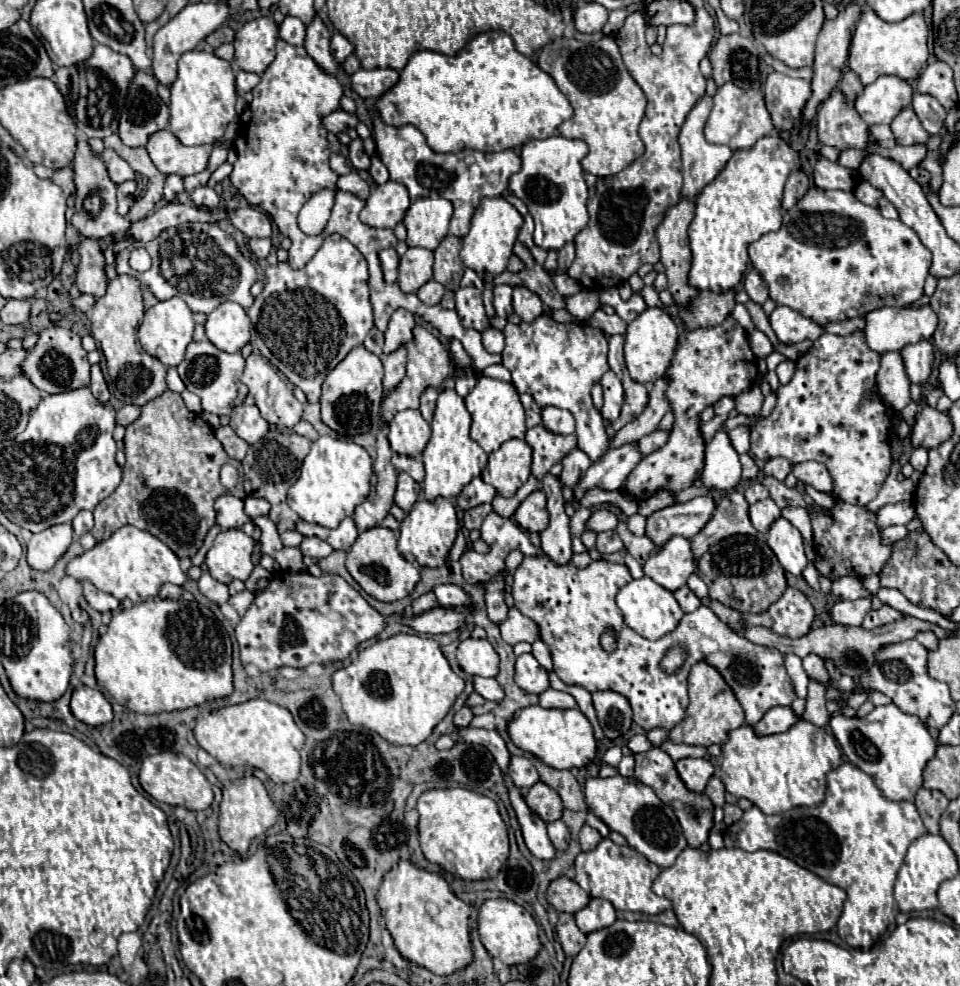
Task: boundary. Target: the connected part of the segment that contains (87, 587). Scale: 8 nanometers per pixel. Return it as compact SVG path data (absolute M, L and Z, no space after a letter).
M84 580L84 582L82 582L82 588L84 588L84 598L86 598L86 602L88 602L94 610L98 610L98 612L118 610L120 602L118 602L114 596L106 594L106 592L102 592L102 590L98 590L92 582Z

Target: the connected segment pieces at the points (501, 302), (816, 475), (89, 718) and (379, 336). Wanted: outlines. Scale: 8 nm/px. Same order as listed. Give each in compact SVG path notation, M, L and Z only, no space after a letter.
M494 286L494 310L500 318L510 316L512 310L512 288L510 286Z
M802 462L792 466L792 474L804 482L814 486L818 492L826 492L830 494L834 490L834 478L830 478L830 470L826 470L826 466L822 466L822 462Z
M86 686L76 688L72 692L70 710L80 722L88 726L102 726L112 720L112 706L104 698L104 694L100 690L92 690Z
M374 326L372 330L370 330L370 334L366 336L366 340L364 340L364 346L370 350L370 352L374 352L374 354L378 354L381 358L384 357L383 354L383 346L384 346L384 334Z

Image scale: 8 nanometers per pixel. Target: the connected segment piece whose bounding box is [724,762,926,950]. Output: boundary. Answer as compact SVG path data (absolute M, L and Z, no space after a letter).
M844 762L840 768L828 774L826 800L820 806L800 806L772 816L766 816L756 806L752 806L744 810L744 816L738 822L726 828L724 844L726 848L742 848L746 852L772 850L776 854L782 854L784 858L794 860L798 866L814 872L822 880L842 888L848 898L838 920L838 936L852 948L868 950L878 942L880 936L884 936L888 926L895 921L899 911L894 904L894 880L900 864L904 862L908 846L924 834L926 826L922 824L920 814L912 802L888 800L868 774L864 774L854 764Z

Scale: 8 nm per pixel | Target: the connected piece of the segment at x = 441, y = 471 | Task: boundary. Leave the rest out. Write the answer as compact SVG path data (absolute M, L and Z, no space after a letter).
M446 388L438 396L438 404L434 410L434 418L430 422L432 436L426 448L422 450L422 462L426 468L426 480L424 480L424 496L426 500L436 500L438 496L454 500L462 488L476 476L482 474L488 454L470 438L470 412L464 406L464 398L456 394L454 388Z

